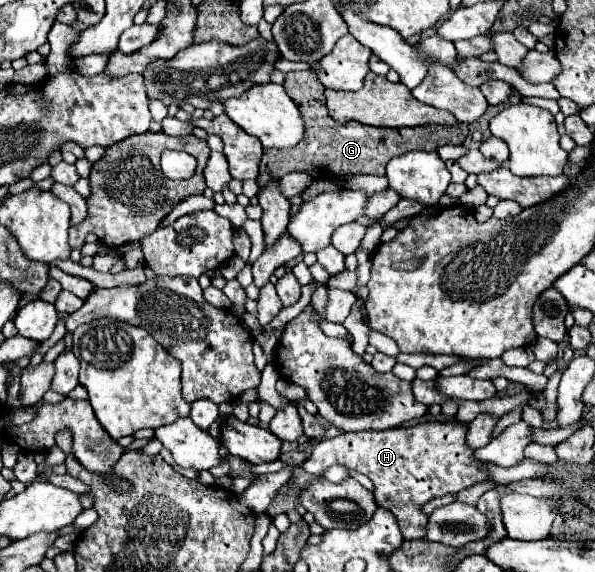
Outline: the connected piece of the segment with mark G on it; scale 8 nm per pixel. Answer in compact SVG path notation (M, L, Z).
M313 70L305 72L289 72L285 76L285 90L291 96L291 100L301 110L301 116L305 120L305 136L303 140L289 150L273 150L267 148L261 158L261 170L259 170L259 186L267 182L271 176L281 178L289 172L311 172L315 178L327 178L335 180L339 176L349 174L375 174L383 176L385 166L391 158L411 152L411 150L427 150L433 152L445 144L457 146L465 140L465 124L425 124L415 128L375 128L365 124L335 124L327 112L327 106L323 104L323 84L317 80L317 74Z

